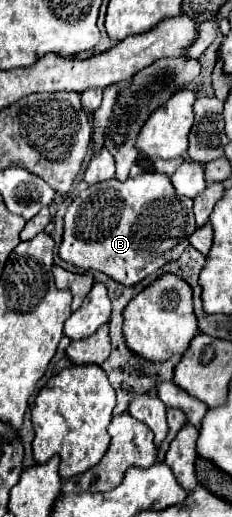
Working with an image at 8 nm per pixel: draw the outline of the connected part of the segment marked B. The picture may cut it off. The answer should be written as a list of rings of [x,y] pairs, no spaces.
[[[141,173],[127,181],[109,179],[81,191],[69,205],[65,215],[65,233],[59,257],[77,269],[97,269],[123,285],[137,285],[169,261],[177,261],[189,247],[189,237],[197,229],[193,217],[193,201],[179,197],[165,173]]]

